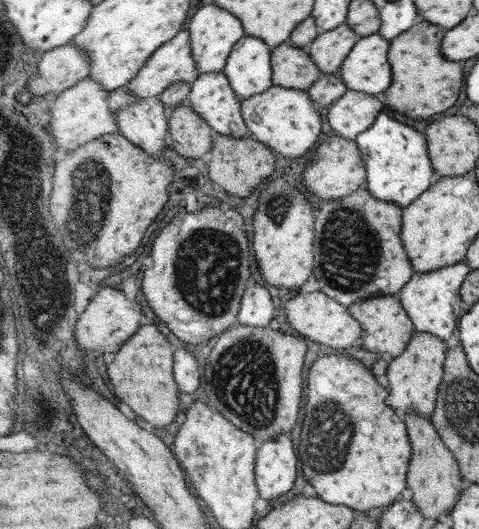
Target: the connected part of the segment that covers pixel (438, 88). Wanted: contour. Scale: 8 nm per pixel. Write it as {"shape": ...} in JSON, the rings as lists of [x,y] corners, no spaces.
{"shape":[[[426,20],[411,25],[405,32],[388,41],[386,59],[390,64],[391,84],[383,91],[383,106],[403,116],[423,120],[453,106],[463,72],[459,60],[447,60],[440,52],[440,42],[445,30]]]}

